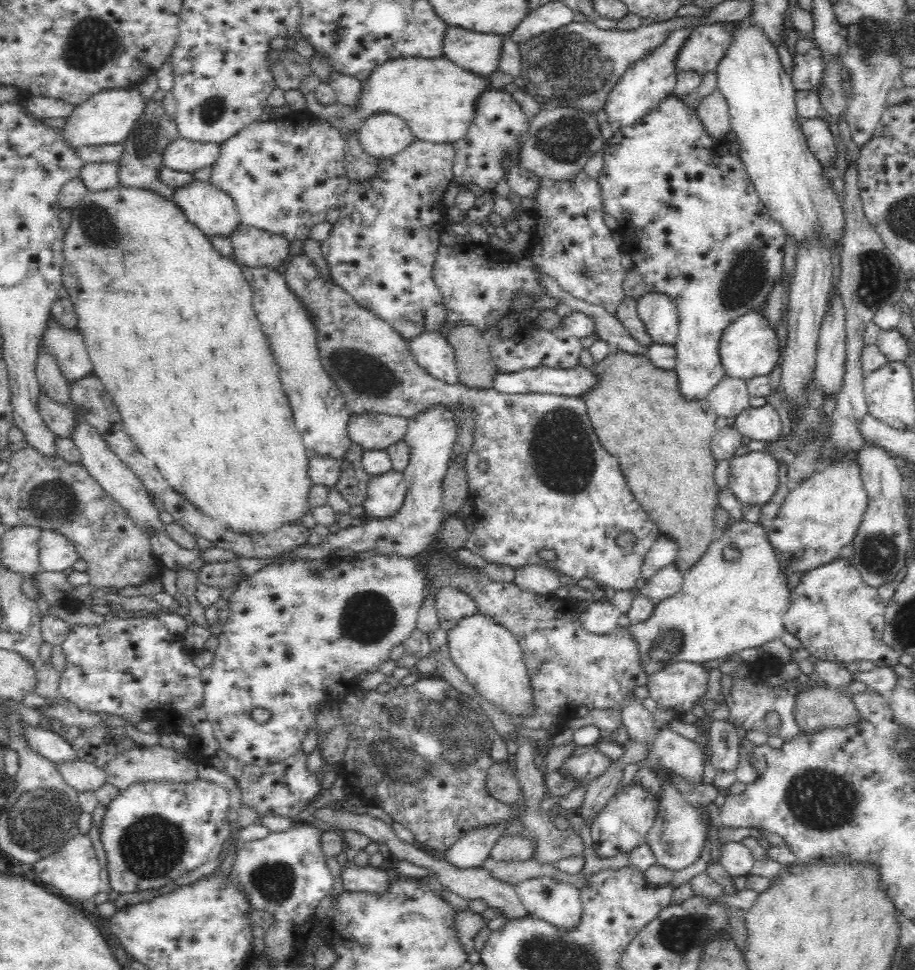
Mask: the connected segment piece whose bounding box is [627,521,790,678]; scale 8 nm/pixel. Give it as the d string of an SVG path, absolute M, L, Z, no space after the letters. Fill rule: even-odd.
M731 522L724 532L718 534L698 563L683 572L683 583L676 594L655 604L647 619L628 624L628 633L636 643L638 664L643 673L649 678L674 662L700 664L779 639L786 631L781 614L788 608L790 590L786 587L787 581L788 577L778 569L774 550L766 539L766 530L752 522ZM727 547L738 550L738 560L726 560L724 549Z

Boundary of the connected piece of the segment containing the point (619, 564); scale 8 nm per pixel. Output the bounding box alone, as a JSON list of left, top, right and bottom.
[283,252,662,590]

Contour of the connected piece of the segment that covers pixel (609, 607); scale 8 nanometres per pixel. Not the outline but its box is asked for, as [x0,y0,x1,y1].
[579,599,619,634]

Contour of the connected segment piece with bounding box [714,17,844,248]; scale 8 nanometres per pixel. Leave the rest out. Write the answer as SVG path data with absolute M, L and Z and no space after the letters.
M750 17L736 22L736 28L732 30L730 46L714 71L716 72L715 89L718 89L718 93L726 101L730 135L738 141L740 159L747 168L749 179L760 200L770 211L770 216L780 223L785 233L793 234L797 244L802 239L820 235L830 239L830 248L832 248L833 240L843 236L843 207L834 195L832 182L827 184L821 178L822 164L808 151L795 105L797 91L794 89L791 75L782 65L778 48L779 46L768 38L766 32L756 22L750 20Z

